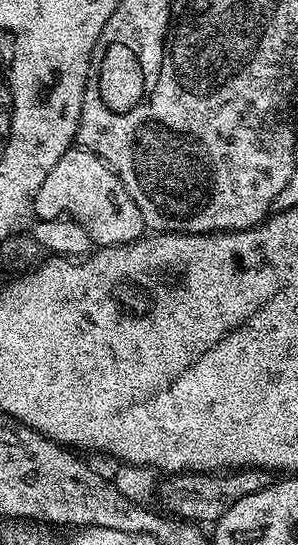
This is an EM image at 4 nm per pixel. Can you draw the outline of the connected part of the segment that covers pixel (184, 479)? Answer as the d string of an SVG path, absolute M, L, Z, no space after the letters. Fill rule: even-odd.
M242 467L234 471L212 472L210 474L195 471L182 471L168 475L157 488L158 501L170 515L182 521L196 524L214 524L239 499L253 492L263 490L269 484L268 473L258 467Z

